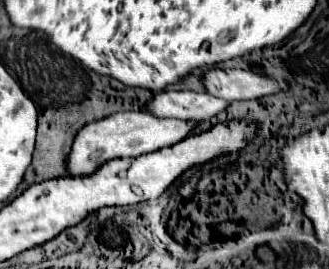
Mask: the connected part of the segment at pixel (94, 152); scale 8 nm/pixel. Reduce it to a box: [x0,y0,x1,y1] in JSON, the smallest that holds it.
[68,112,200,174]

